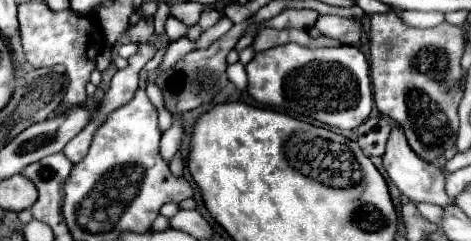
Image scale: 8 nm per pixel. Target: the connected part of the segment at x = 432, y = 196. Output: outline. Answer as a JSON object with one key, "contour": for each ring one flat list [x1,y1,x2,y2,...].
{"contour":[[399,126,391,128,389,140,387,140,387,152,383,154,383,166,387,176,391,178,391,182,401,190,403,196,407,196,413,202,429,202,429,204,437,204,437,206,445,206,451,204,453,200,445,194,445,174,429,162,419,160,419,156,407,146,405,134]]}

